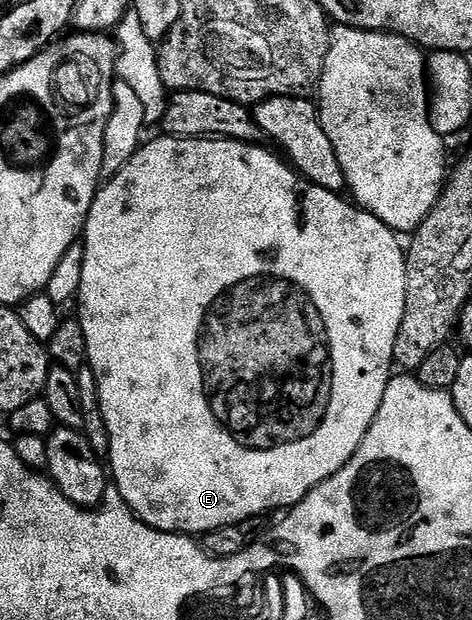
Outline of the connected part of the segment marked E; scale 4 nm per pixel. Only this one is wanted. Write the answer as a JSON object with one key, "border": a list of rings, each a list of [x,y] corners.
{"border":[[[160,135],[157,141],[141,144],[135,155],[113,177],[107,178],[96,190],[96,198],[90,207],[82,230],[84,262],[82,263],[82,283],[78,294],[80,314],[78,320],[82,331],[86,331],[86,351],[88,352],[87,368],[94,371],[96,390],[100,400],[100,413],[106,423],[108,432],[107,464],[110,466],[110,477],[114,488],[126,499],[133,513],[163,533],[182,533],[185,535],[203,535],[218,527],[226,527],[234,523],[242,523],[251,517],[264,517],[267,509],[287,511],[297,505],[314,487],[321,485],[330,475],[334,475],[358,451],[370,423],[374,423],[374,415],[378,415],[378,407],[382,403],[382,395],[386,395],[386,387],[390,374],[394,369],[394,339],[398,339],[400,317],[404,313],[404,292],[406,291],[406,256],[405,246],[401,238],[386,223],[382,223],[373,213],[345,199],[341,194],[331,193],[322,187],[304,180],[287,160],[281,159],[271,148],[263,149],[260,143],[246,141],[226,141],[211,137],[169,137]]]}

